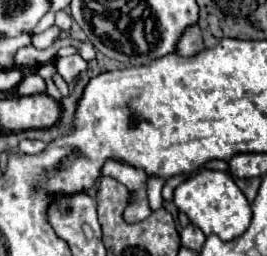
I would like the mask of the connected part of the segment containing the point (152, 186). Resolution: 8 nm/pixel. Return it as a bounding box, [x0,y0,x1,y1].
[147,176,165,210]

